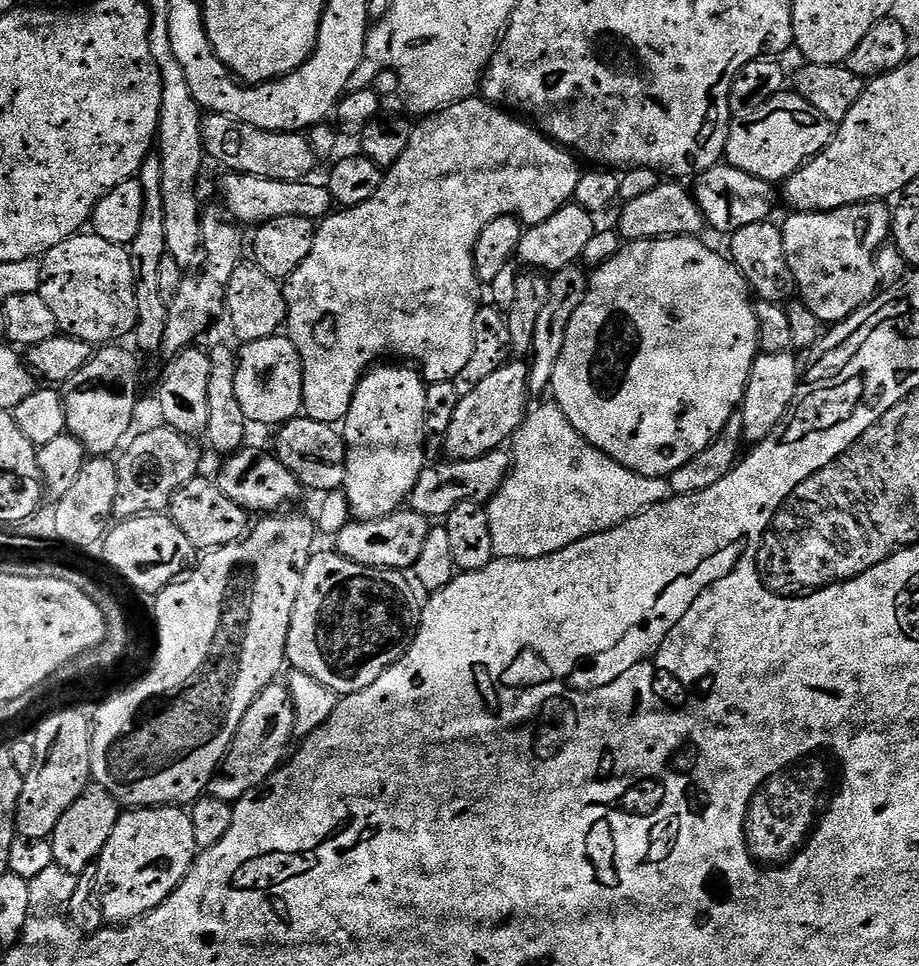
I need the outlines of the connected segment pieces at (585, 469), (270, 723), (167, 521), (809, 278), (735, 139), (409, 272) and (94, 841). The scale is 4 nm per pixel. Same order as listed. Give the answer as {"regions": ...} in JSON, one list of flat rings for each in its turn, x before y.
{"regions":[[[549,402,549,404,542,405,541,408,535,408,533,407,525,415,523,424,520,425,520,429,511,441,510,455,512,457,512,471,504,479,503,486,496,491,495,496,487,501,486,504,488,517,490,518,490,538,494,542,494,557,501,560,533,560,534,558,549,556,566,546,570,546,574,542,578,542,582,538,593,536,594,534,602,534,614,526,618,526,622,522,626,522,630,518,642,514,647,508,653,508,655,504,661,504,672,499,674,493,671,479,662,476,643,476,626,466,622,466,614,458,610,458,605,454,605,452,600,452,595,446,588,443,580,433,574,430,574,426,566,418,566,414,561,410,559,404]],[[287,683,268,684,262,690,262,694,254,698,250,710,246,710,224,761,220,763,216,775,208,784,207,795,235,802,241,800,250,790,267,784,289,755,288,743,294,740,295,736,296,706]],[[168,514,135,516,119,521,115,526,109,527,108,535,102,541,103,548,105,562,130,587,149,594,161,592,165,586,173,583,189,567,188,559,194,555,190,538,178,530]],[[867,200,864,204,851,204,845,208,839,208,833,212,798,212,789,215,788,221,783,221,782,231,784,233,784,249,786,250,786,262,790,266,790,270,796,279,799,299,804,301,806,306,810,306,810,310,814,310,814,314,818,314,821,325,831,326,845,320,850,314,854,314,863,304,873,299,878,292,878,281,876,279,876,254,889,243,890,233,892,230,892,217,894,215,891,207,887,208,884,200]],[[785,90,754,110,733,115,732,122,728,125,728,144,724,148,724,156,727,163,733,164,738,170,746,170,746,174,754,174,754,178,783,182,793,176,803,164,813,160,830,143,833,135,832,121,827,120,818,110,814,110,814,106,810,106,810,102,796,95,795,91]],[[473,98,460,100,457,104,443,108,440,112,425,115,421,120,424,121,413,127,410,146,402,150,402,158,398,158,398,162,385,171,384,181,378,194,374,194,374,198,353,208,333,211,319,221,310,254,302,262,302,266,298,266,298,270,294,270,291,276,287,277,283,285,284,300,288,303,286,332,294,342,300,360,304,363,303,411,312,420,323,424,335,425,343,421,348,415,350,402,365,372,377,362,391,357,388,356,391,352,405,356,405,358,400,357,405,361,415,362,417,365,424,364,422,375,428,384,441,384,444,380,455,381,456,375,464,369,466,362,470,362,470,354,474,346,474,318,477,308,482,304,480,300,482,285,476,278,472,253,482,230,486,230,486,226,490,226,490,222,494,222,494,218,499,216,524,218,527,217,527,212,540,212,541,217,552,216,576,195,576,187,582,175,581,161,569,149,561,148,555,140,549,140,539,128,517,118,511,111,490,104,483,98]],[[93,783,88,787,76,799,74,806,58,818,58,826,54,826,50,839,56,863,77,874,84,874,88,867,89,871,99,861,106,842,110,842,110,834,114,834,121,811,120,801,114,799,101,784]]]}

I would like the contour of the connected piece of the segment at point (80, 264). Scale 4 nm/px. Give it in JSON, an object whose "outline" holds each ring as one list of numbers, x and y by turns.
{"outline":[[77,234,66,242,45,252,40,265,40,297,54,310,57,329,63,335,82,338,93,346,108,346,120,342,123,336,131,337,136,330,136,279,132,269,132,259,123,244,106,242,95,234]]}

